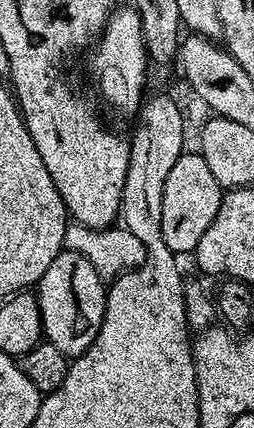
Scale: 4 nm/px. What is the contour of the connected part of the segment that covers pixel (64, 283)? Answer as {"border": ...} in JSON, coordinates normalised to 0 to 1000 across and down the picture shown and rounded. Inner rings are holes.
{"border":[[[248,584],[185,621],[185,640],[138,666],[138,689],[161,727],[161,773],[173,792],[276,836],[319,832],[374,799],[413,750],[417,657],[374,640],[374,621],[327,593]]]}

